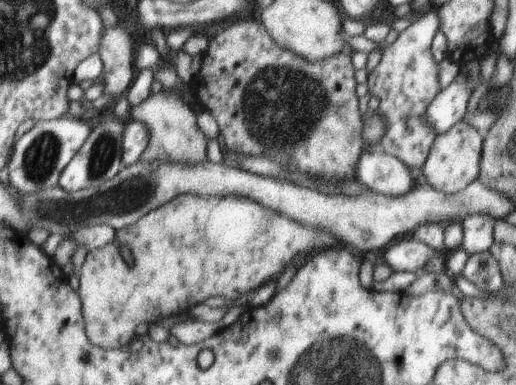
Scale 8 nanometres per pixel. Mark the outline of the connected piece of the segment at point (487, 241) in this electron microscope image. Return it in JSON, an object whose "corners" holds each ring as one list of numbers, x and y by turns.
{"corners":[[484,213,472,214,463,221,463,245,467,255,490,251,495,245,495,217]]}

